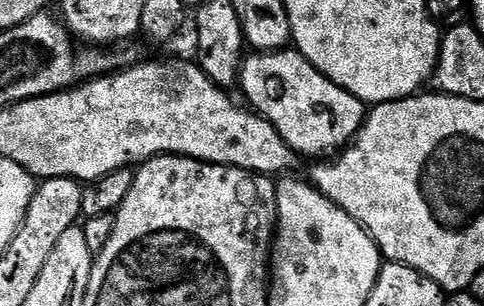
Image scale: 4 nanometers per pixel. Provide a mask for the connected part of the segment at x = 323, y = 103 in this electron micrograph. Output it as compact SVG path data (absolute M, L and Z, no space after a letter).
M293 47L272 53L257 51L246 56L241 67L239 89L245 92L250 101L248 104L273 124L275 131L279 131L282 139L298 155L306 153L309 157L320 158L344 149L357 136L367 116L364 101L327 79Z

